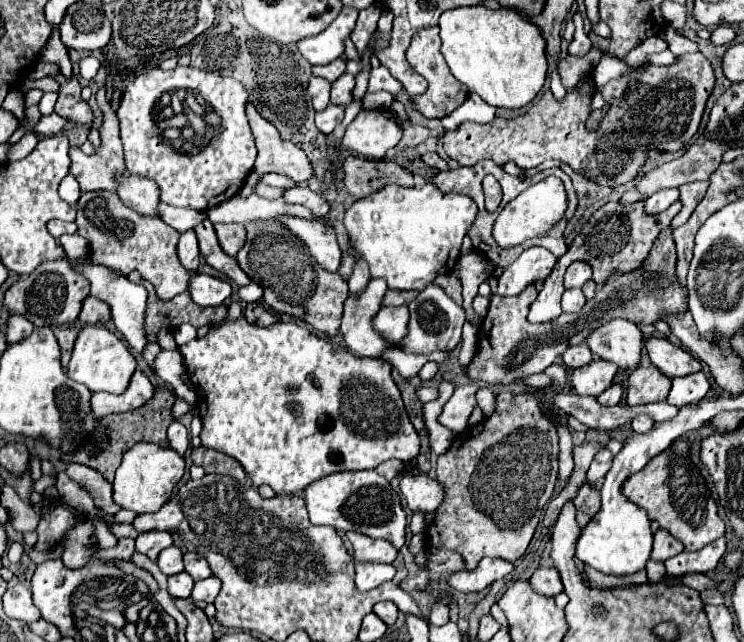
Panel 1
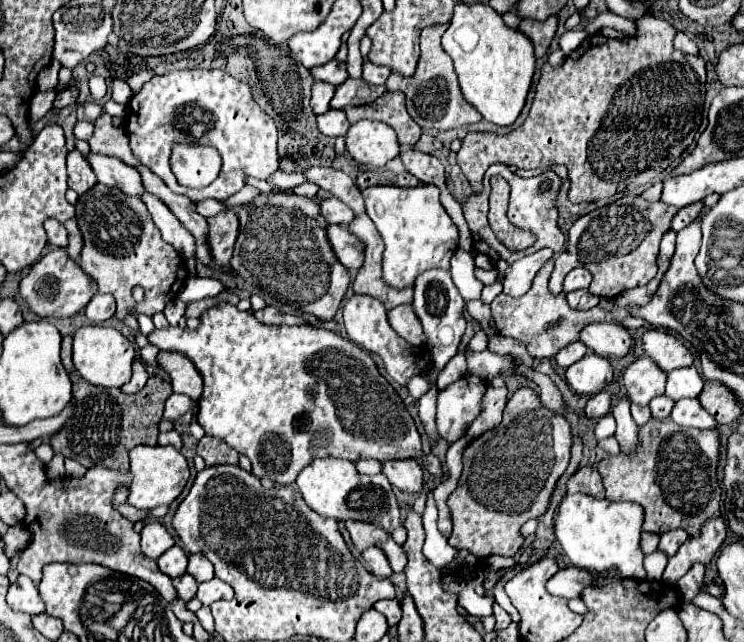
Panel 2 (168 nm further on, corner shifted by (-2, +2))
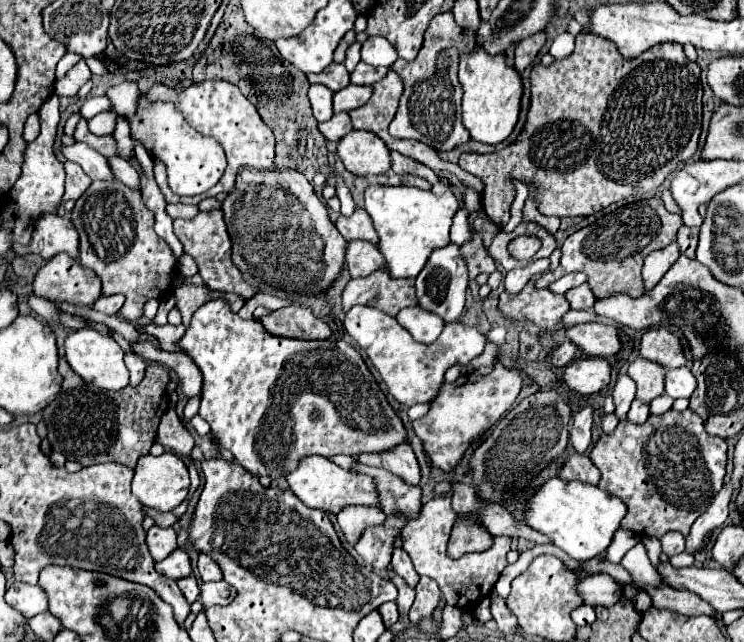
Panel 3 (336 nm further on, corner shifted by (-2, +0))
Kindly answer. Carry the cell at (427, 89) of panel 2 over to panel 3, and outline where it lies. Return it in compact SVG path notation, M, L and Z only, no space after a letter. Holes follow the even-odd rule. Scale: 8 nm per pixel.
M441 13L441 15L431 19L431 23L425 31L425 41L423 41L423 47L421 47L419 55L413 61L397 59L391 65L391 69L401 77L401 81L405 85L405 91L401 95L401 101L399 101L397 115L389 125L389 133L393 137L397 137L397 139L417 139L417 141L423 141L437 151L451 151L459 143L469 141L471 135L461 121L461 93L463 93L463 89L461 89L459 79L457 79L457 65L459 65L459 51L461 49L471 49L473 47L471 41L473 41L473 33L463 31L455 23L453 13Z

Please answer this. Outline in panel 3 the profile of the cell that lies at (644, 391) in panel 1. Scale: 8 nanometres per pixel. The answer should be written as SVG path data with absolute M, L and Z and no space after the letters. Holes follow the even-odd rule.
M637 357L629 365L627 373L637 383L637 399L641 399L643 403L651 403L665 389L665 369L657 363Z

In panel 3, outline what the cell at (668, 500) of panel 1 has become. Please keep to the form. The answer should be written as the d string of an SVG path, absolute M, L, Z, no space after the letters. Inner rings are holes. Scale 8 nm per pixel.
M671 409L663 415L651 415L643 425L635 425L631 421L619 423L611 435L601 435L589 459L601 471L599 489L617 495L627 505L627 515L621 527L641 537L659 539L669 531L689 535L693 521L701 513L705 513L713 497L721 491L727 463L727 441L723 437L709 435L701 417L697 417L691 409L687 409L685 413L677 413Z

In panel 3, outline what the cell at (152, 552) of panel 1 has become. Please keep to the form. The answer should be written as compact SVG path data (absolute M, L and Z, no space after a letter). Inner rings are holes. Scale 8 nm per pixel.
M153 525L149 531L147 531L147 547L149 547L149 553L155 561L161 561L165 559L173 549L177 549L177 535L171 527L157 527Z

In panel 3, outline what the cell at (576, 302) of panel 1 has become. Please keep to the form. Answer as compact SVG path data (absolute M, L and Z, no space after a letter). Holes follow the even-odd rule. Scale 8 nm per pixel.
M585 283L585 285L581 285L581 287L575 287L575 289L569 289L567 293L565 293L565 299L569 301L569 305L571 305L571 309L591 309L593 307L593 303L597 301L595 299L595 295L593 295L593 291L589 289L589 285Z

